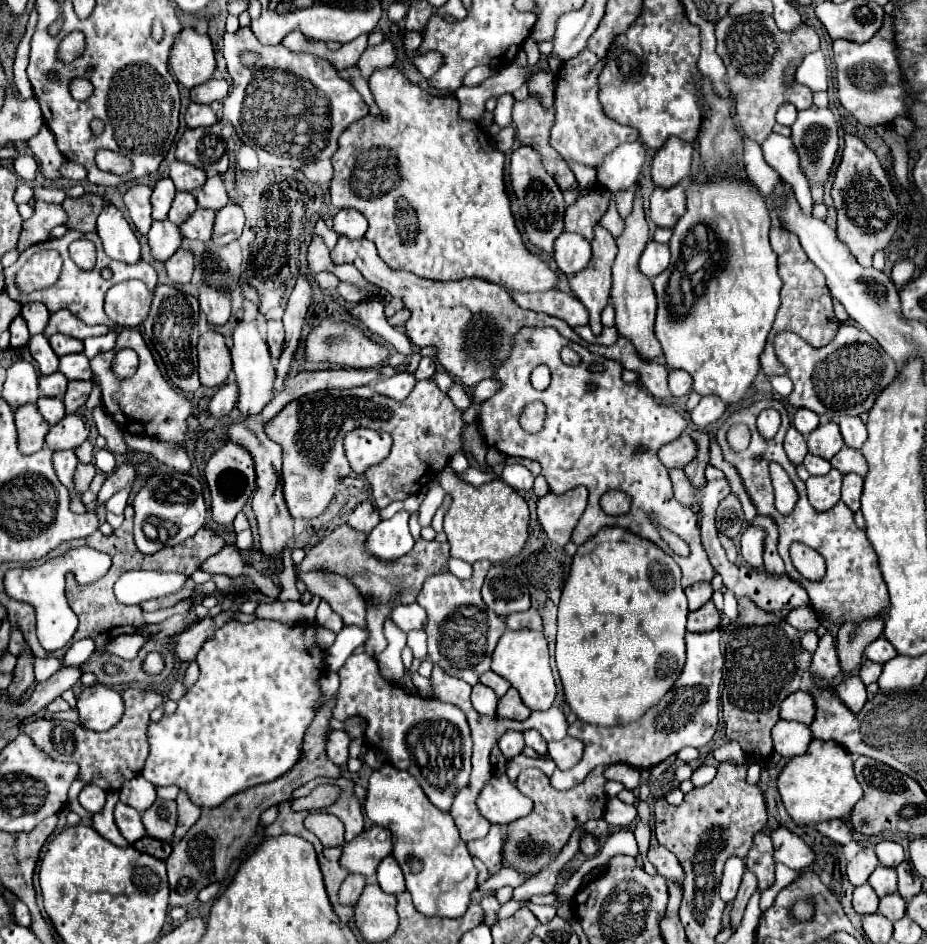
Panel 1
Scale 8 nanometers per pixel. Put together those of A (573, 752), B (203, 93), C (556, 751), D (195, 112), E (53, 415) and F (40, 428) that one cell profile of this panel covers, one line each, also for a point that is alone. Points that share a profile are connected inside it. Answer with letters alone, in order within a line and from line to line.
A C
B
D
E
F

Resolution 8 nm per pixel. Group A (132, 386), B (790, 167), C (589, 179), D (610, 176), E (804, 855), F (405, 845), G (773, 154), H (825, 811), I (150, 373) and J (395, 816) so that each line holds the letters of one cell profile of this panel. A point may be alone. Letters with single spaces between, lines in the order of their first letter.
A I
B G
C
D
E
F J
H

